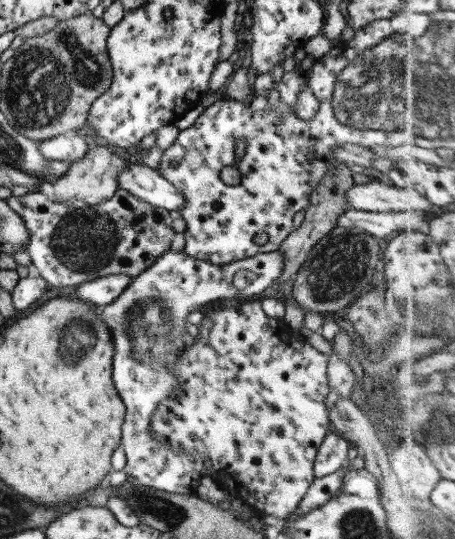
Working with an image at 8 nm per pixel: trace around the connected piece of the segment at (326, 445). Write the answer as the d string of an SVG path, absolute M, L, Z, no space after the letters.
M328 432L321 440L313 460L314 478L322 478L336 472L346 462L347 450L351 444L335 432Z

